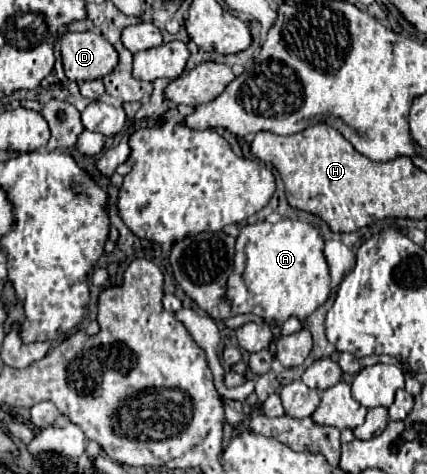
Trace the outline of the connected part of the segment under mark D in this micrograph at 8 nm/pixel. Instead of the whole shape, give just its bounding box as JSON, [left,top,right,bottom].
[62,31,118,81]

